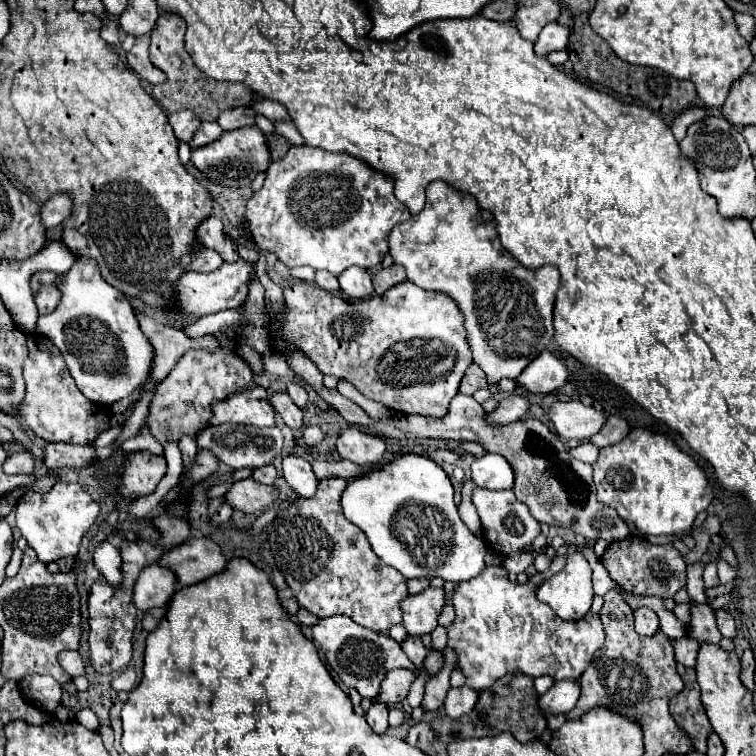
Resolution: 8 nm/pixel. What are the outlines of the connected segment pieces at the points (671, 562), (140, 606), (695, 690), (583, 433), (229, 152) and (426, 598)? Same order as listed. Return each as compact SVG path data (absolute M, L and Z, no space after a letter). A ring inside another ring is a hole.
M627 536L625 540L613 542L601 556L601 564L609 572L611 580L629 594L635 596L659 596L673 598L677 590L685 586L687 566L683 566L681 552L671 544L651 544L639 536Z
M151 564L137 578L133 590L133 604L141 612L165 606L171 594L175 592L175 588L177 588L177 580L173 580L173 576L165 572L165 568L157 568L157 564Z
M677 664L677 672L685 680L685 690L669 700L669 710L677 726L689 736L697 752L707 752L707 736L713 732L711 722L705 720L705 714L699 714L699 684L693 668L683 668Z
M579 400L555 402L551 404L547 416L553 422L555 432L565 440L591 438L605 424L603 412L581 404Z
M257 126L223 132L219 140L191 152L191 164L199 172L203 172L211 182L217 182L223 186L235 186L235 188L251 184L259 172L265 172L269 168L269 162L271 162L271 156L267 148L267 138Z
M427 588L419 594L411 594L401 602L403 626L411 636L431 634L437 626L437 618L445 606L443 588Z

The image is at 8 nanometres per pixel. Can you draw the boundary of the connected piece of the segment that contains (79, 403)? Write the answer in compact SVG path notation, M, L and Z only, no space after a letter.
M37 340L37 344L29 344L29 358L23 364L23 378L25 378L25 398L21 402L21 416L25 420L25 426L45 442L69 442L69 444L93 444L95 434L105 428L105 420L111 418L107 408L101 408L85 396L81 396L79 388L73 384L73 378L67 370L67 364L61 356L61 350L51 340Z

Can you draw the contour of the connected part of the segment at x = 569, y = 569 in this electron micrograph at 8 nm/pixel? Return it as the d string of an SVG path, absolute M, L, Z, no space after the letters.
M581 552L567 556L565 568L543 582L537 590L537 598L549 604L563 620L581 620L593 600L591 566Z

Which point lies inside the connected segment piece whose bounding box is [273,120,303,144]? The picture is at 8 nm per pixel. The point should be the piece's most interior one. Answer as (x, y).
(284, 127)

